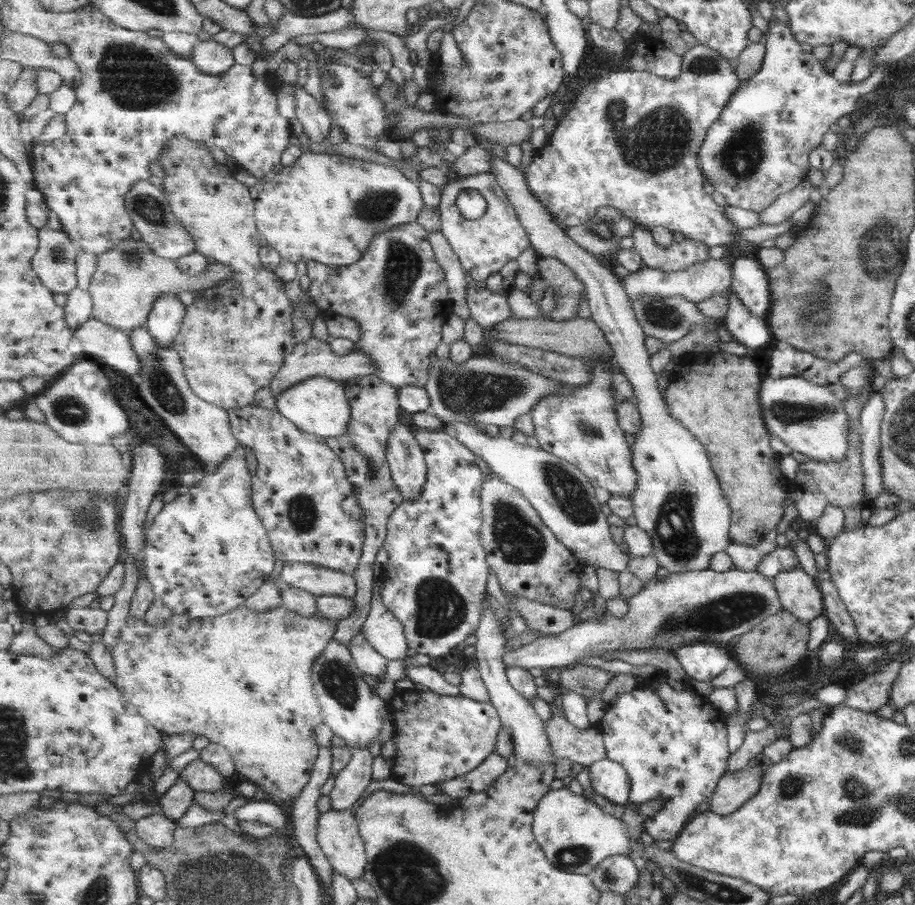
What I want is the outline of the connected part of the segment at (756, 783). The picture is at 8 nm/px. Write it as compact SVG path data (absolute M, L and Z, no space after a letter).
M752 765L741 767L736 772L727 771L707 800L708 810L720 816L738 811L758 791L762 784L762 774L758 767Z

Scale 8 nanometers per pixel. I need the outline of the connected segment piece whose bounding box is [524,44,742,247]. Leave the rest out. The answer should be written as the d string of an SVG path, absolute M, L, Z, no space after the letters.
M707 45L694 46L682 57L684 58L682 71L676 79L666 79L647 71L619 70L600 75L582 87L568 113L558 119L556 129L548 136L543 146L537 150L533 162L526 166L524 171L529 190L535 193L535 198L538 198L539 202L547 208L547 211L550 212L557 223L560 223L563 227L582 225L594 220L595 215L602 207L615 207L615 209L623 211L623 215L627 219L633 219L639 227L649 230L655 227L667 228L673 233L681 233L687 240L700 241L709 247L725 246L725 242L732 243L737 240L739 229L729 219L725 218L723 207L717 206L711 200L711 196L703 192L703 177L705 174L702 171L699 155L706 131L718 119L726 103L729 102L730 96L741 86L742 81L734 73L733 62L723 58L718 52L715 52L715 49L709 48Z

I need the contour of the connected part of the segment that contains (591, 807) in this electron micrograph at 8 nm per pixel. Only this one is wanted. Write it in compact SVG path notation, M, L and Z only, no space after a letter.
M564 786L543 796L534 813L533 829L548 860L563 872L590 875L606 858L632 853L632 838L622 819L607 814L593 799L574 794Z

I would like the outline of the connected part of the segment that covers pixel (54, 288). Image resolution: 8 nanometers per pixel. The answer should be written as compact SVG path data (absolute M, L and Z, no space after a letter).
M39 230L39 248L32 260L42 283L55 294L69 294L78 286L78 244L61 230Z

